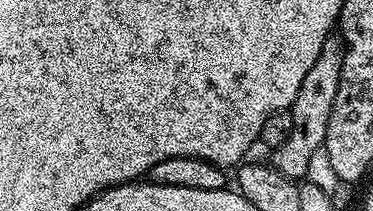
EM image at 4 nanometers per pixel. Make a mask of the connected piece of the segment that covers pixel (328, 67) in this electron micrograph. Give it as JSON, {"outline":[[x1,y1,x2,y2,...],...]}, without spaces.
{"outline":[[339,34,329,35,322,45,322,53,318,53,318,61,314,61,310,73,306,73,306,78,303,79,298,89,298,97,294,97,290,108,294,121,294,133,290,133,286,145,277,147,271,152,272,159,270,158,271,166,288,179,303,180,310,169,310,157,314,157,314,153,324,146,326,125,330,125,330,109,338,91,343,56,344,45]]}

